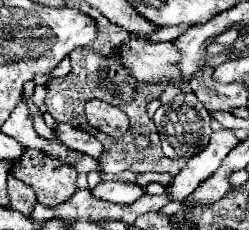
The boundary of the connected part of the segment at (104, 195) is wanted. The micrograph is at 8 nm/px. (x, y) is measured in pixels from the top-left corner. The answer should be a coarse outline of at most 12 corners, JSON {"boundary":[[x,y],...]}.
{"boundary":[[100,181],[92,195],[110,203],[128,205],[144,189],[126,181]]}

